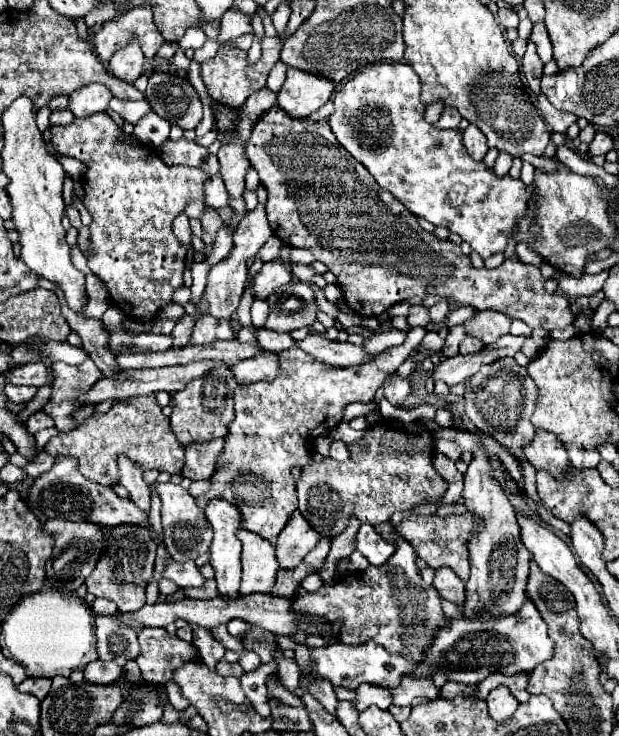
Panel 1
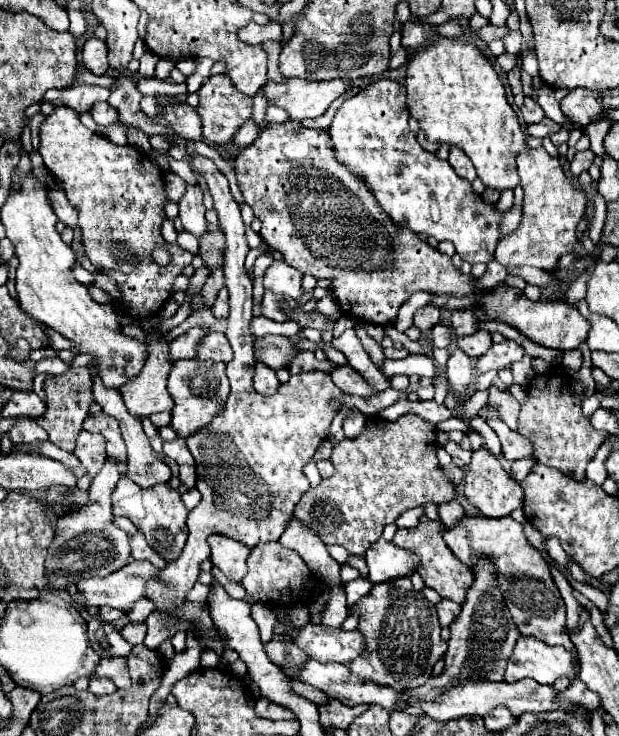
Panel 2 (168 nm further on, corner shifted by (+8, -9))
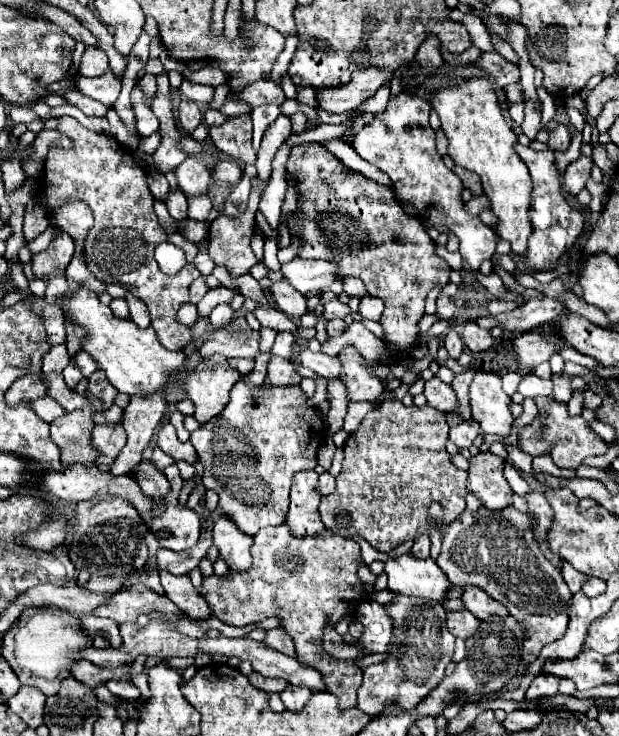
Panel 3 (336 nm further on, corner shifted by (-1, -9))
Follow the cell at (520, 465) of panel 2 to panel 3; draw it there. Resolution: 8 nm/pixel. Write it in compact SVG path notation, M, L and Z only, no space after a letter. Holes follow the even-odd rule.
M548 454L534 458L534 462L532 462L532 470L534 470L536 474L538 474L538 472L548 472L548 474L552 474L552 476L560 476L560 478L564 478L564 470L558 468L558 466L554 466L554 462L550 462L550 456L548 456Z

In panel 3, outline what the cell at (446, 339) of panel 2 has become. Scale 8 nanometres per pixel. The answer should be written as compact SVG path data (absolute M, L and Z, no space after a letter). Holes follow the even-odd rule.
M450 330L450 332L444 336L444 348L448 350L450 358L454 358L454 360L464 352L464 342L460 340L460 336L458 336L456 330Z

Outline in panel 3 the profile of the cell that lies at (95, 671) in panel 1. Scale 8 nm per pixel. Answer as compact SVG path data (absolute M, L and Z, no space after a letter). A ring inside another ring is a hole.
M108 680L106 682L106 688L114 694L114 696L118 696L118 698L122 698L122 700L138 700L140 698L140 690L130 682L130 680Z

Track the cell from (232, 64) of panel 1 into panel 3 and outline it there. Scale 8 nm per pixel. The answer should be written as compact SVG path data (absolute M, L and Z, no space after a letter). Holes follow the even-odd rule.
M240 114L236 118L228 118L220 126L208 128L210 138L218 150L238 160L240 166L254 164L256 152L252 148L252 120L250 114Z

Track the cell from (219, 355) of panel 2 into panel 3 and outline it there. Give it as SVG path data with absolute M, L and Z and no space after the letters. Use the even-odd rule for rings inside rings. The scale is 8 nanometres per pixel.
M228 358L230 366L234 366L234 370L238 370L240 374L250 374L254 370L254 360L252 358Z

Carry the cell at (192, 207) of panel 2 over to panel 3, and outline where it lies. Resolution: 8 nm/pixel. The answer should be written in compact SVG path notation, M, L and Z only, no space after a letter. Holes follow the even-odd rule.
M188 156L176 170L176 182L186 196L200 196L208 188L210 168L200 158Z

